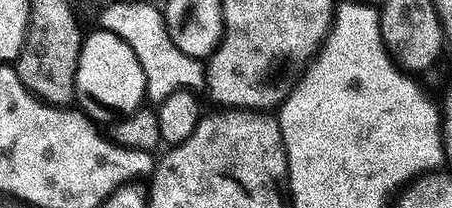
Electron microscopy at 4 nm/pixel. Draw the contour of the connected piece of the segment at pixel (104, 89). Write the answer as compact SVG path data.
M100 28L95 32L96 34L91 35L88 33L83 40L75 93L82 113L95 120L104 118L111 124L128 114L144 109L148 101L146 76L141 61L132 48L129 48L129 44L125 44L113 32Z

